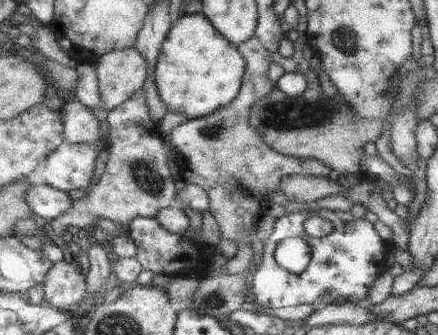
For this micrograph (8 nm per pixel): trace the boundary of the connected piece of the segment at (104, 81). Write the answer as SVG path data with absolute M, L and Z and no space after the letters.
M126 48L104 54L96 68L104 109L110 112L142 89L148 62L137 48Z

